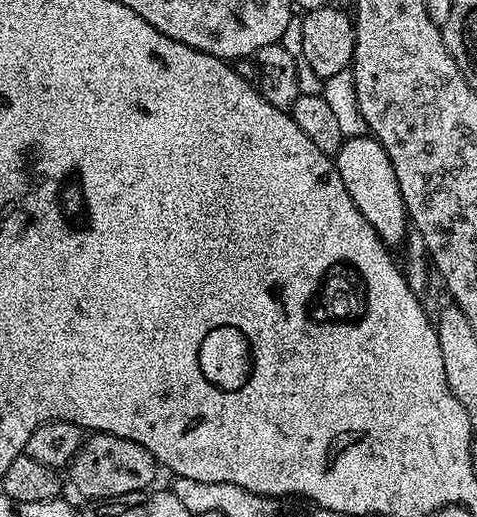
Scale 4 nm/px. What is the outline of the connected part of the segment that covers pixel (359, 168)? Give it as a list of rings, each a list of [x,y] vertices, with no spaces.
[[[371,134],[354,135],[345,138],[334,156],[334,162],[338,177],[342,177],[342,185],[346,185],[346,193],[350,193],[350,201],[354,201],[354,205],[358,205],[358,213],[370,221],[374,233],[378,233],[381,241],[389,245],[402,242],[404,230],[409,230],[410,220],[398,189],[398,177],[394,177],[394,165],[390,165],[386,149],[382,149]]]

